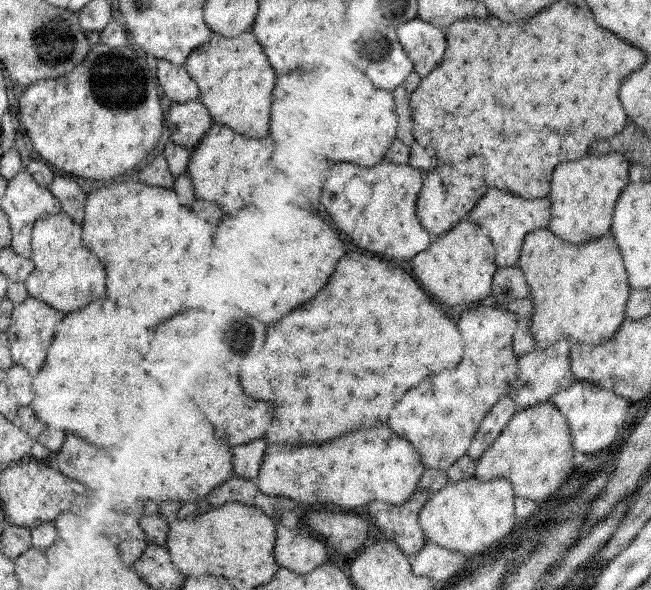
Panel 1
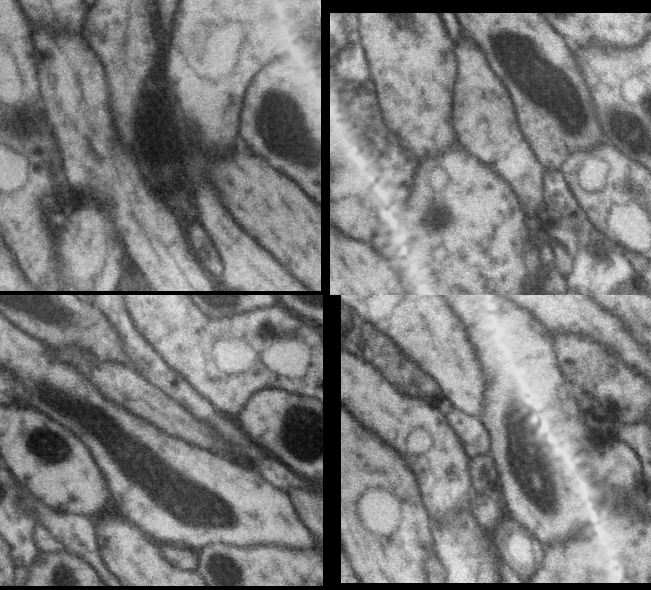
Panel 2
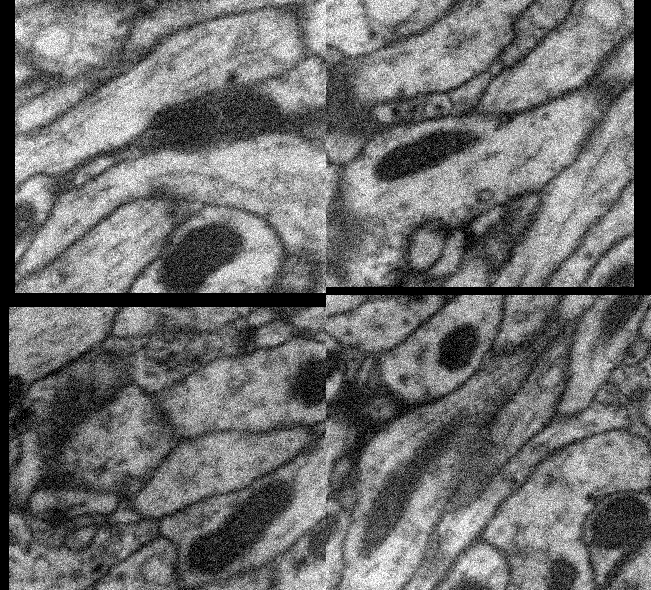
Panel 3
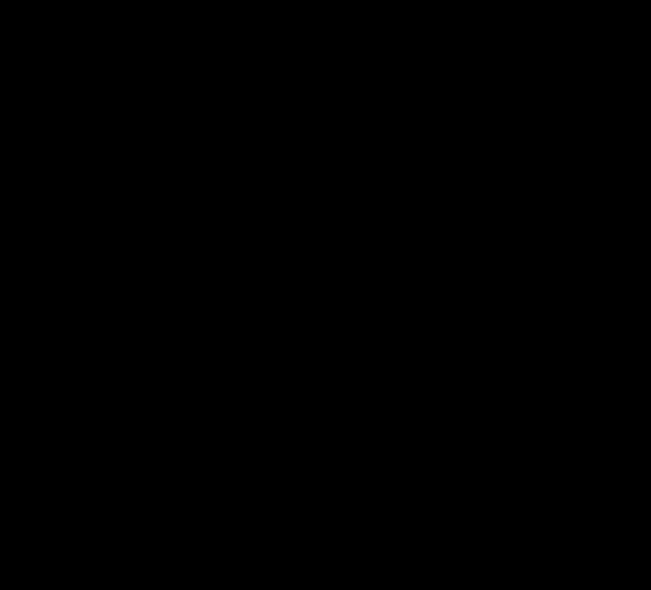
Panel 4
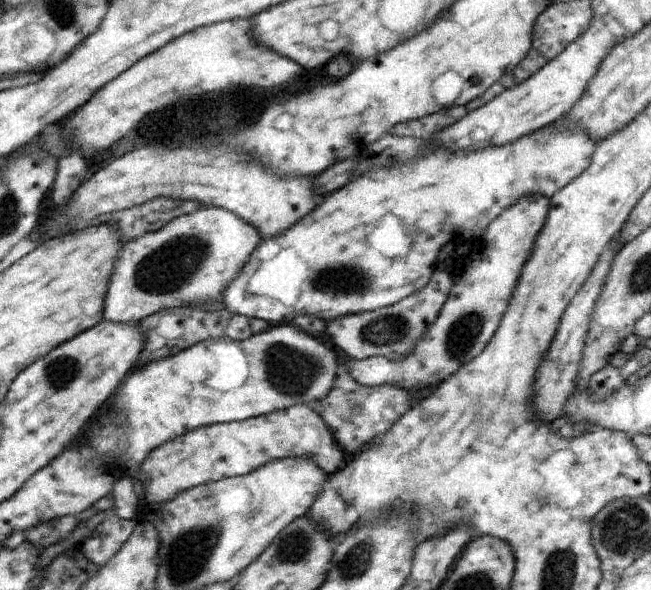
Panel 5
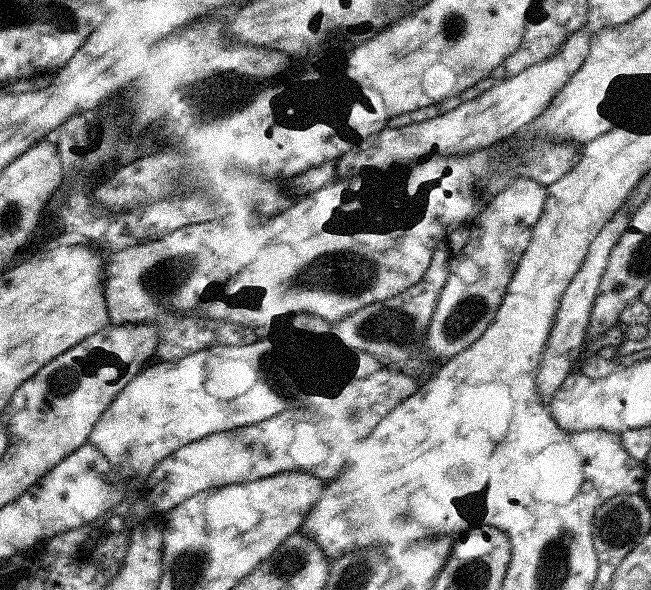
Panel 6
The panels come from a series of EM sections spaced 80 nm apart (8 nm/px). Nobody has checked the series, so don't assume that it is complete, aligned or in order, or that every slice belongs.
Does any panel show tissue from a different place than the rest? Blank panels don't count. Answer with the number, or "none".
1

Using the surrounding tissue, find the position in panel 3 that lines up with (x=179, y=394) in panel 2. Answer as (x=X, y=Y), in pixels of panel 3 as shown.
(x=505, y=485)

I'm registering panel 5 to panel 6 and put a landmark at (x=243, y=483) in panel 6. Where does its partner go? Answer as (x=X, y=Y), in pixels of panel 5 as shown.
(x=238, y=475)

